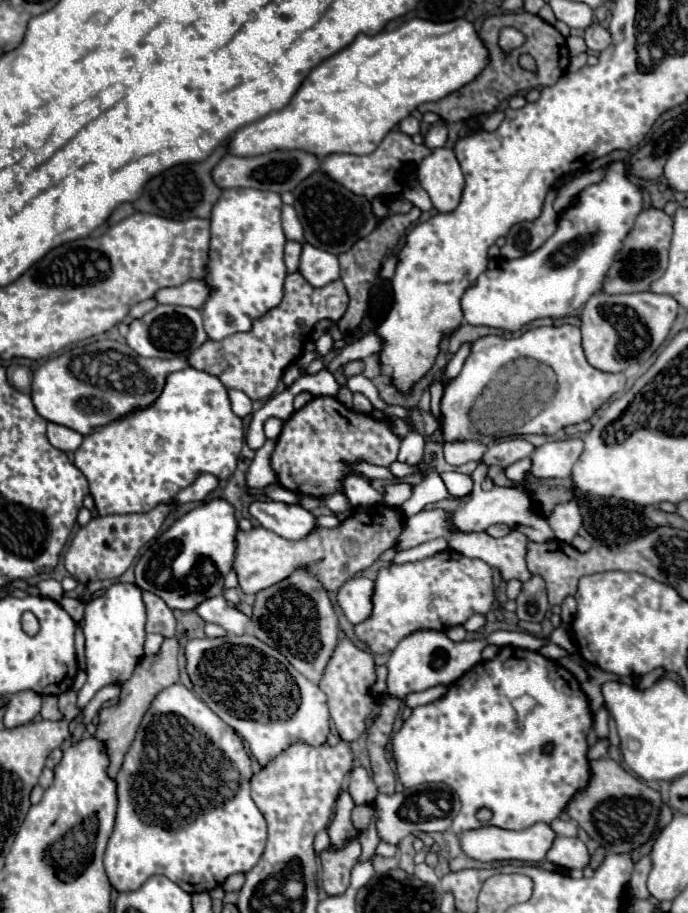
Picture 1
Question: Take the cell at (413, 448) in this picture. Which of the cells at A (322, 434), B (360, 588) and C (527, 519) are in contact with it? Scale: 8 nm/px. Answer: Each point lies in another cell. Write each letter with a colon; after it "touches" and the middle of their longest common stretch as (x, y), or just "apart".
A: touches (398, 449)
B: apart
C: apart

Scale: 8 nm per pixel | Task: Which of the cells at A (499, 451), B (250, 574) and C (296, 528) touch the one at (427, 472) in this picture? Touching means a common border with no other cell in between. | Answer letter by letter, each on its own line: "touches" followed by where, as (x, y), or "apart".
A: apart
B: touches (399, 512)
C: apart

